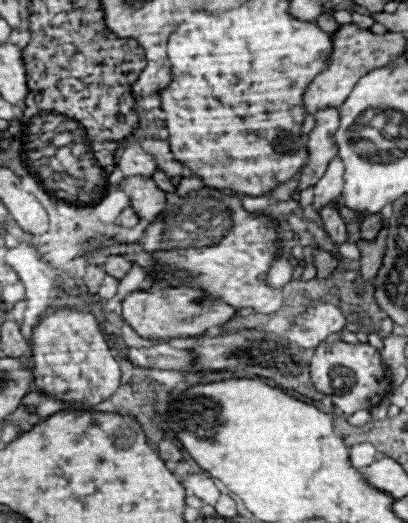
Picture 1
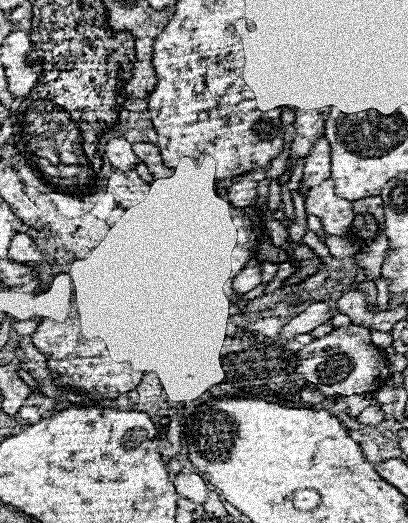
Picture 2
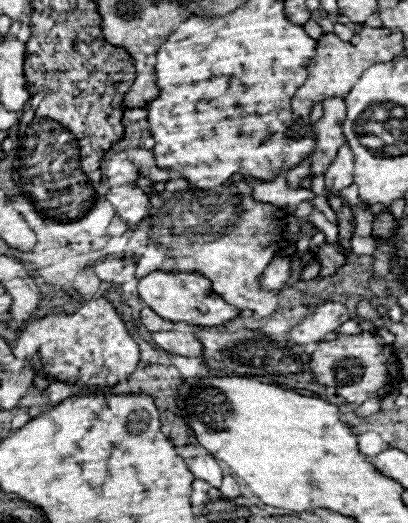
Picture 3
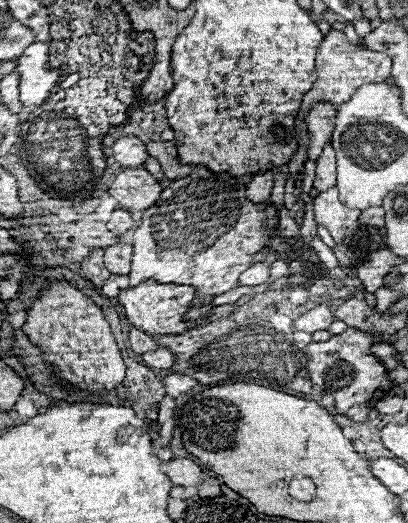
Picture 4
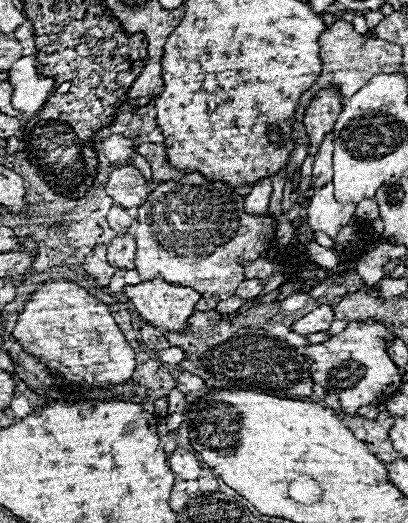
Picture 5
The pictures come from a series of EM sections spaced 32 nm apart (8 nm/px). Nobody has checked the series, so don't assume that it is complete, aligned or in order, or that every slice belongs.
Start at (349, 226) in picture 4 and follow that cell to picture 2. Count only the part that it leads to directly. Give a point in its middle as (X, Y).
(336, 214)

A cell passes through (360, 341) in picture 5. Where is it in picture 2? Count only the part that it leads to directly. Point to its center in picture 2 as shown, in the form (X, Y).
(344, 363)

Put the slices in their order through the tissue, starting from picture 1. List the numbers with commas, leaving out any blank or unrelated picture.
1, 3, 2, 4, 5

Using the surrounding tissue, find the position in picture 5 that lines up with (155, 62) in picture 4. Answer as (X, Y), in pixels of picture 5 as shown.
(147, 63)

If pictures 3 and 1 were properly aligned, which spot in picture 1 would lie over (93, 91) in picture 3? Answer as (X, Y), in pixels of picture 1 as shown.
(99, 84)

